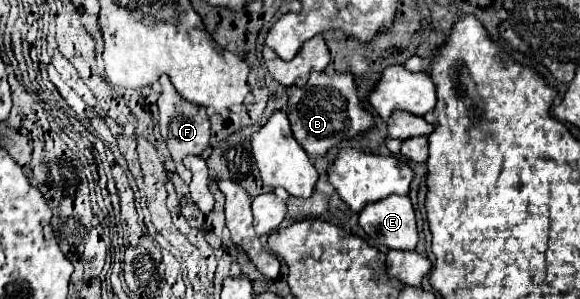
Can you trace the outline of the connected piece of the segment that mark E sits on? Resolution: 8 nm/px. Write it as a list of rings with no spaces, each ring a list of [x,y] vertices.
[[[389,195],[365,205],[359,213],[359,225],[373,241],[389,249],[413,251],[417,247],[415,211],[407,195]]]

